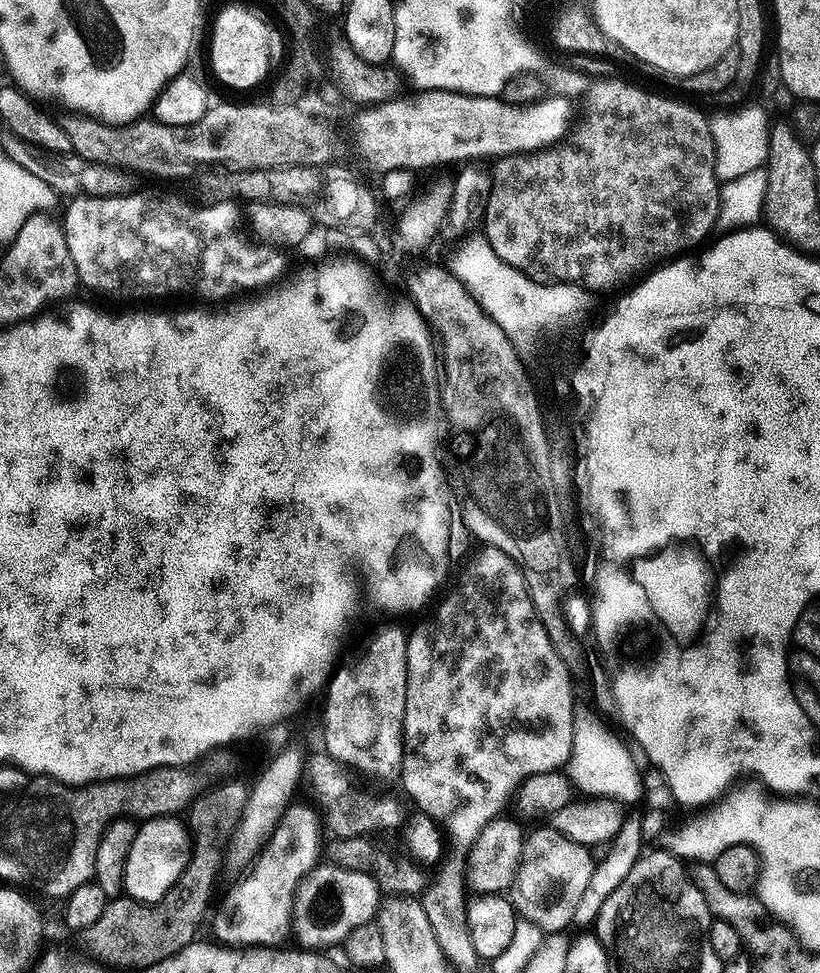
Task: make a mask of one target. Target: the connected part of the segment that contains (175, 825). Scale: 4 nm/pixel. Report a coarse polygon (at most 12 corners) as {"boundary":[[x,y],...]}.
{"boundary":[[175,815],[145,819],[124,892],[156,904],[178,882],[194,837]]}

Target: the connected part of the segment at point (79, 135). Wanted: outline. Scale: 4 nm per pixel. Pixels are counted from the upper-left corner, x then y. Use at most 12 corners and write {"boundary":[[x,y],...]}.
{"boundary":[[213,103],[190,126],[59,121],[75,155],[141,177],[327,165],[295,103]]}

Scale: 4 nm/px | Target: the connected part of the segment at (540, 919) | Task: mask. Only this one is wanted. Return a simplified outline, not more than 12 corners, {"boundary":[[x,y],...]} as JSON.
{"boundary":[[551,826],[522,844],[513,908],[564,932],[594,856]]}

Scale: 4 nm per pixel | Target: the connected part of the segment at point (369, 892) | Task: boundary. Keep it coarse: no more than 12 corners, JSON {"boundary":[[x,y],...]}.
{"boundary":[[317,863],[296,888],[301,949],[343,945],[373,923],[382,891],[368,873]]}

